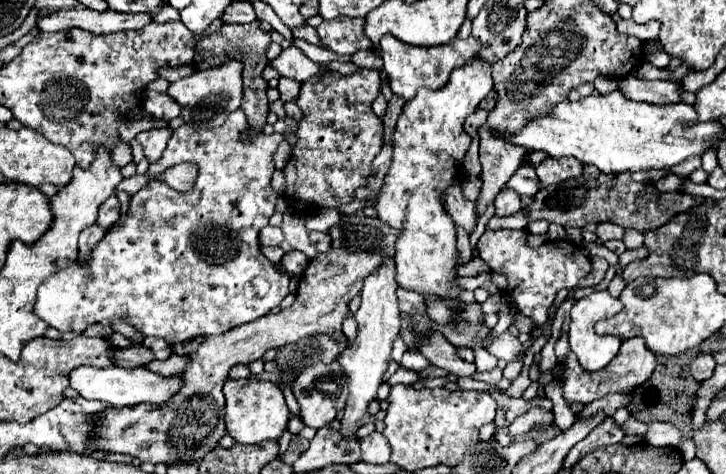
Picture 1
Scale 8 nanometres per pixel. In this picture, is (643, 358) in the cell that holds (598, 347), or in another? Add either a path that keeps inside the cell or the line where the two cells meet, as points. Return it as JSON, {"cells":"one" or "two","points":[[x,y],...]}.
{"cells":"two","points":[[570,351],[574,352],[577,356],[578,362],[584,370],[597,372],[605,368],[614,359],[614,356],[619,352],[622,341]]}

